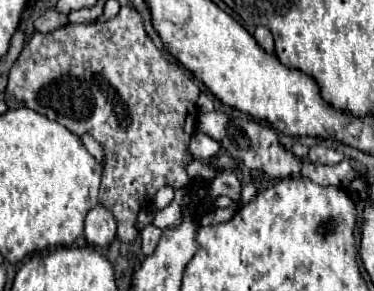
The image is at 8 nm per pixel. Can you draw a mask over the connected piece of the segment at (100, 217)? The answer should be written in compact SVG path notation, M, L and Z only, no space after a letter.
M95 206L85 218L85 240L89 246L109 246L115 238L115 220L103 206Z

